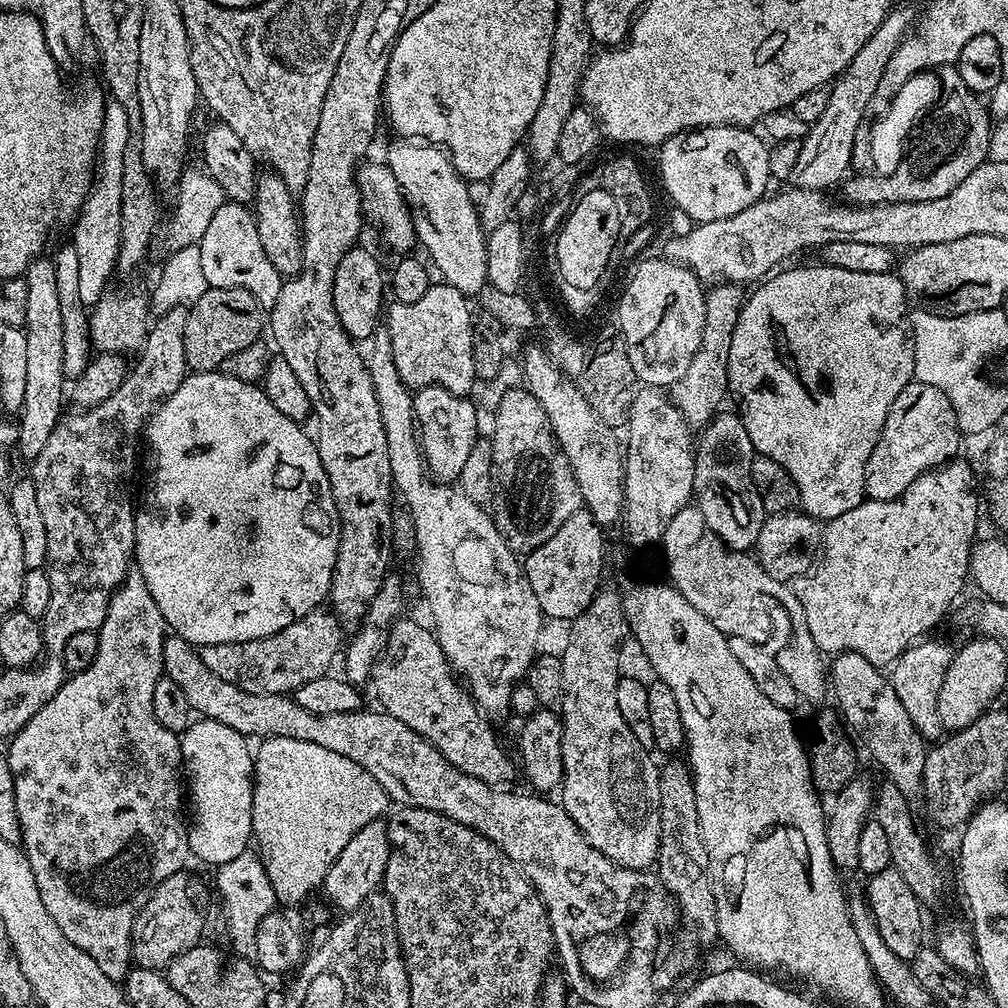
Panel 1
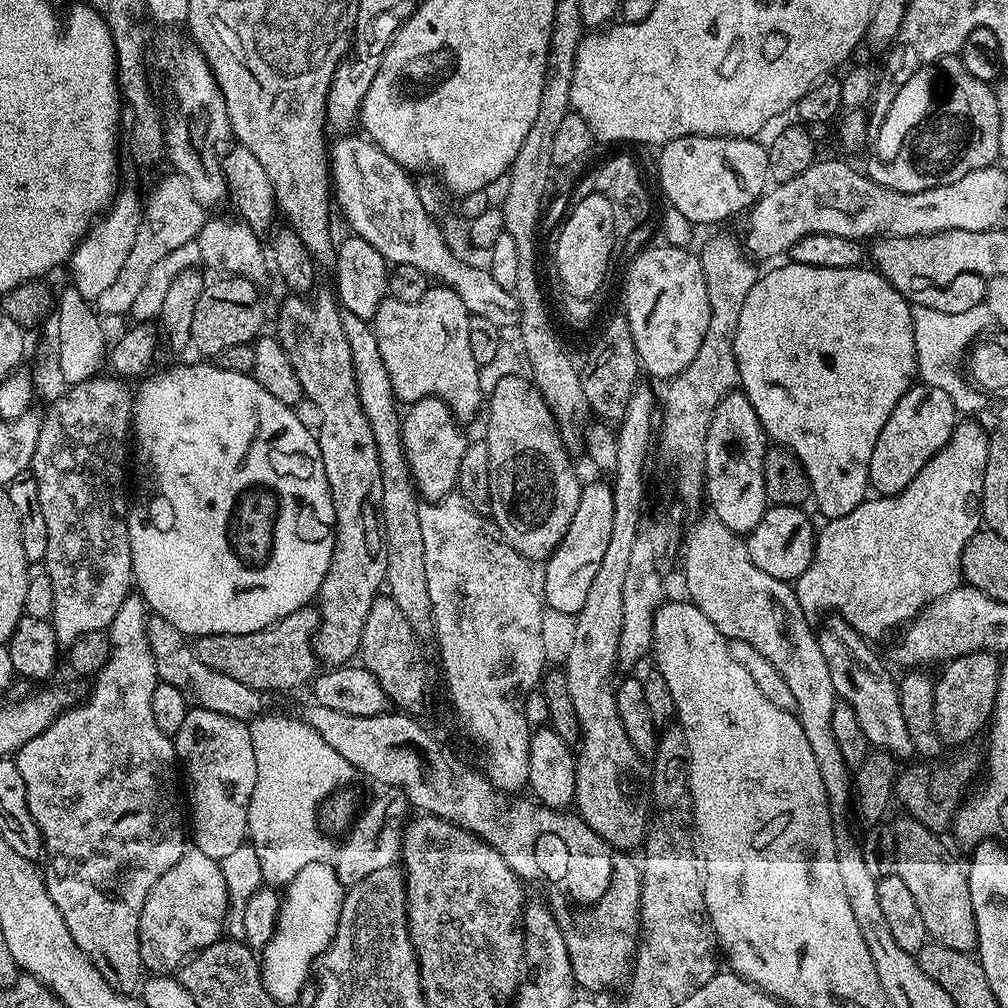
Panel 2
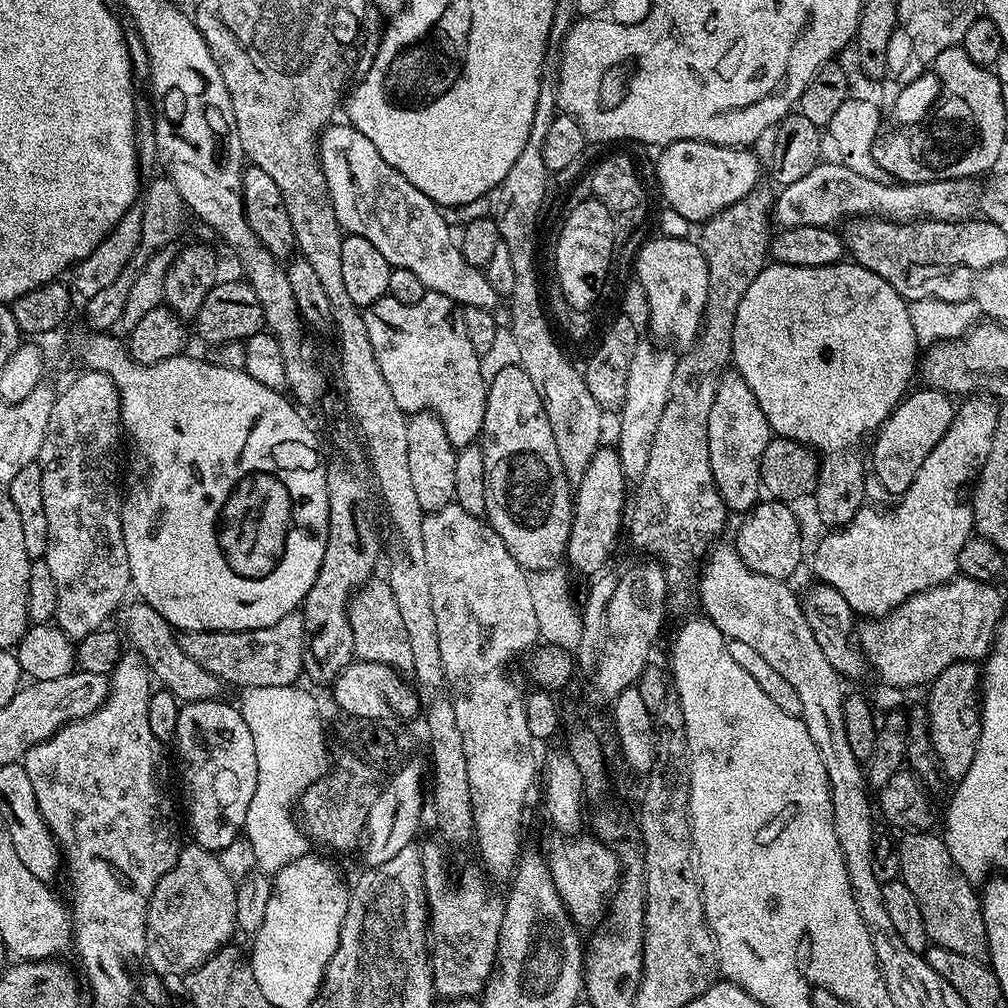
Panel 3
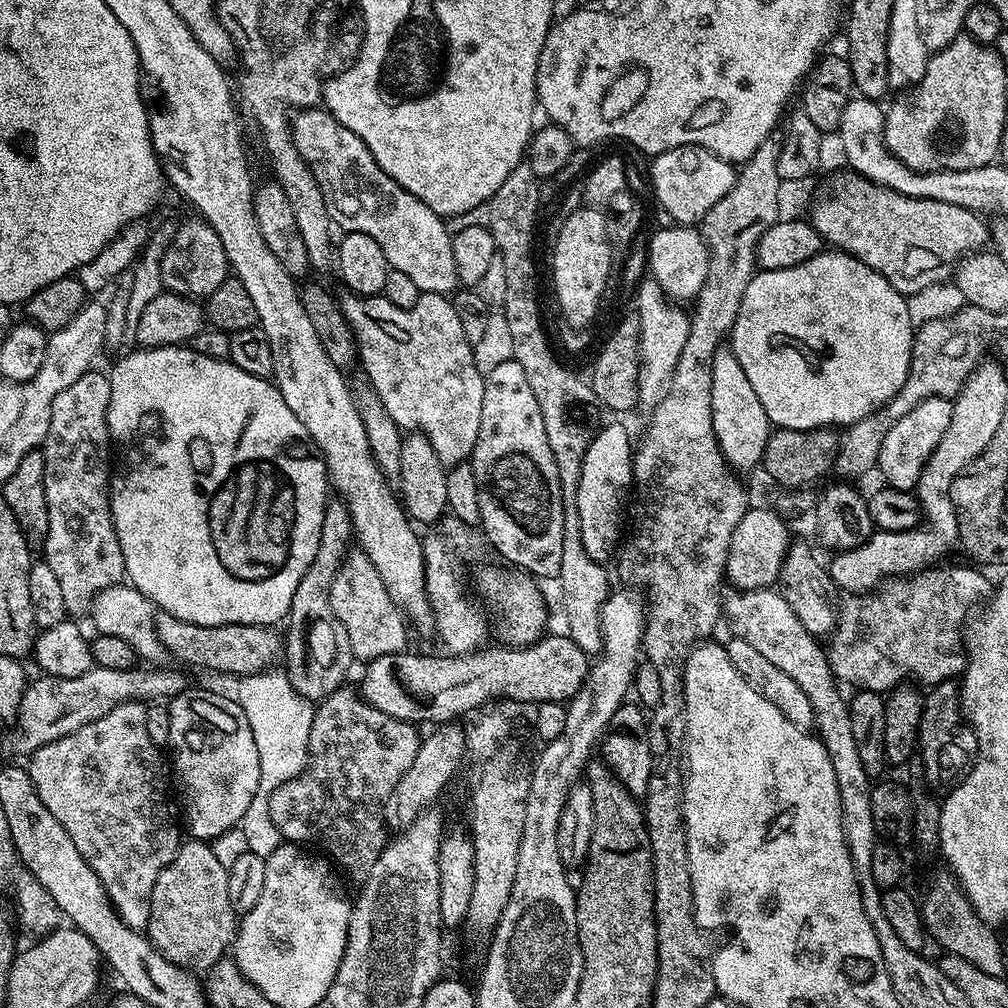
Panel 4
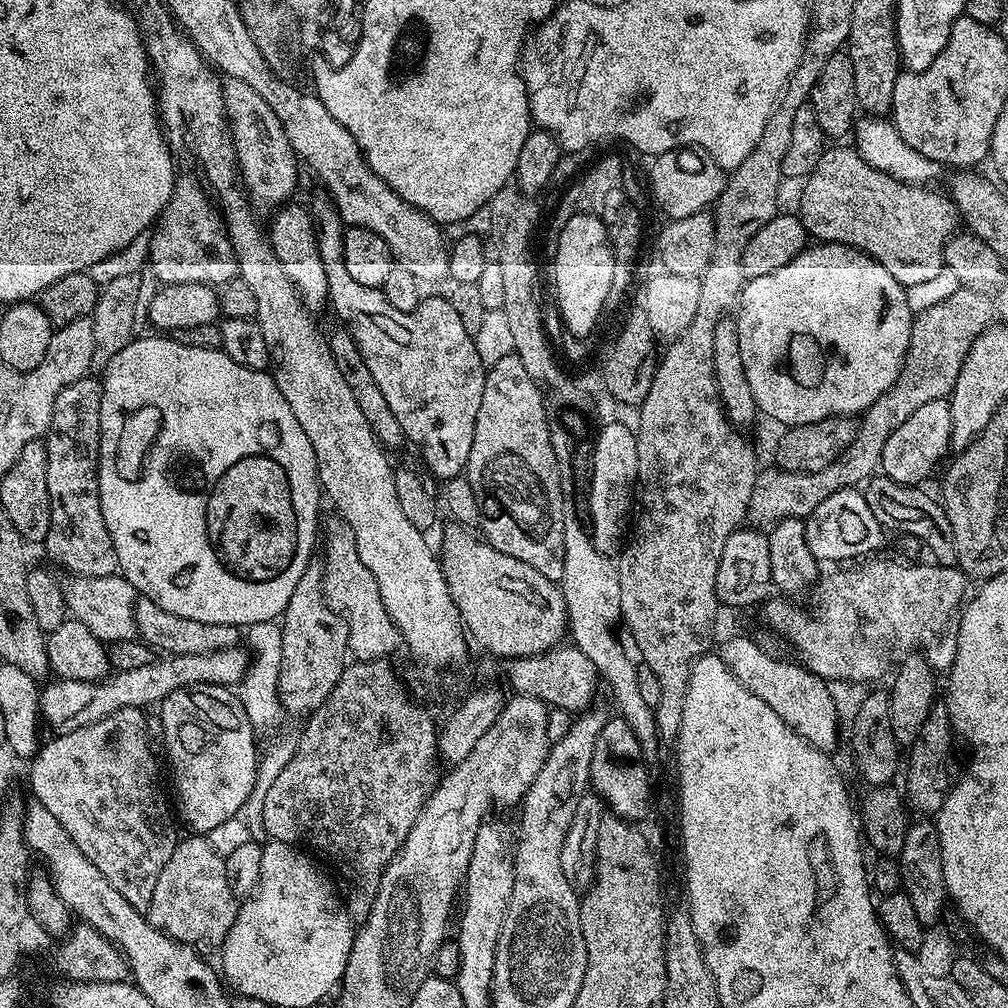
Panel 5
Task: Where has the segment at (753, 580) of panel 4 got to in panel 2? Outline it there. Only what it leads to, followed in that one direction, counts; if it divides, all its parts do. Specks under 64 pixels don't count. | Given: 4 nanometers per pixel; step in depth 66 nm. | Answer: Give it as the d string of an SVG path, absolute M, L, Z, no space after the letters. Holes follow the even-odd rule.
M772 504L754 526L754 530L747 533L746 543L748 553L758 566L758 570L766 570L770 578L778 578L785 582L795 582L806 571L816 553L817 529L812 529L812 520L804 513L803 507L794 504Z

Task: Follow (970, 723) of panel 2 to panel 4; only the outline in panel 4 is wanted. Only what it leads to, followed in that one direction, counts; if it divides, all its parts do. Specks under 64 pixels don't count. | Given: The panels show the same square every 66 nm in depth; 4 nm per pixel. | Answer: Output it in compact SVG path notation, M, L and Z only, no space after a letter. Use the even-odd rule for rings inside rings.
M955 679L944 680L940 684L933 684L927 689L922 706L922 718L920 719L920 739L918 741L918 760L924 763L924 772L932 784L948 784L952 786L961 779L962 773L969 767L970 752L975 749L976 735L967 723L962 722L960 710L960 690Z

